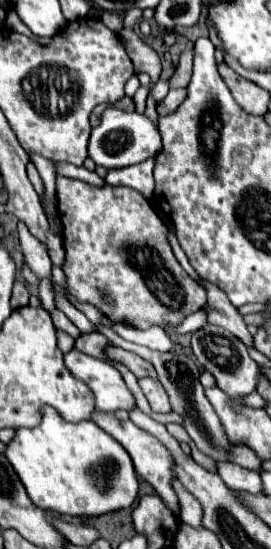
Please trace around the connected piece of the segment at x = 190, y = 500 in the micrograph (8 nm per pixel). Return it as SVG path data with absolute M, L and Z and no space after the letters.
M176 481L174 487L180 489L180 493L182 493L182 495L180 495L180 507L182 507L180 519L182 519L182 521L188 521L192 527L200 527L200 525L202 525L202 515L204 515L200 501L198 501L194 495L190 495L190 493L182 487L180 481Z

